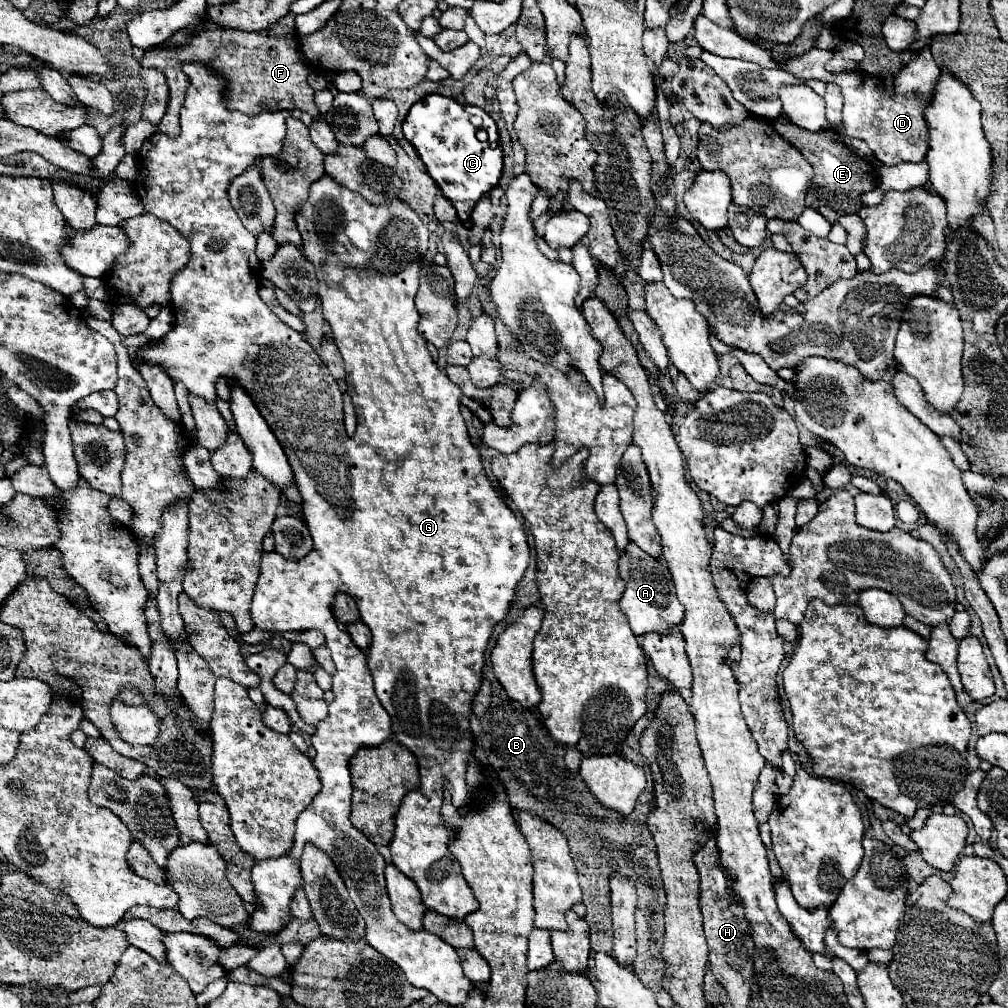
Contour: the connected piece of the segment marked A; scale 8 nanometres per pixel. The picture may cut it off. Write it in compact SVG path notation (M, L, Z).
M629 541L619 557L619 577L625 581L625 593L619 601L619 607L625 613L635 635L643 635L649 631L667 633L669 627L681 623L683 607L677 601L675 587L665 563L657 561L641 547L637 547L633 541Z

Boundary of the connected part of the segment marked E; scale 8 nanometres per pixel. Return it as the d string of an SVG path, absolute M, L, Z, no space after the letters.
M779 117L773 125L783 139L787 139L789 143L793 143L795 149L799 149L803 153L803 157L811 163L811 167L815 169L815 177L813 177L813 183L807 191L807 207L819 211L829 223L837 223L839 217L847 215L847 213L857 213L861 209L861 193L865 191L871 191L877 187L877 171L875 167L853 155L849 149L845 149L847 145L841 143L843 139L831 131L831 129L825 129L825 131L805 131L801 127L793 127L791 121L787 121L785 117Z

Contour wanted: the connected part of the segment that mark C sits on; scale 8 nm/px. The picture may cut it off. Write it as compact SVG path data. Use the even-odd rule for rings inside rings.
M437 93L417 101L403 121L405 139L417 149L429 175L453 203L461 221L467 221L475 203L499 183L503 169L501 149L491 147L491 141L477 141L477 129L485 129L491 135L491 141L497 139L497 125L481 107L459 103Z

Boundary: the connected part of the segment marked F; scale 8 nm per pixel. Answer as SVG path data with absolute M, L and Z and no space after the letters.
M287 13L279 19L271 29L265 31L241 31L241 29L215 29L215 31L197 31L189 37L189 43L177 47L153 47L147 49L143 59L139 59L141 67L165 71L169 83L169 107L159 123L157 131L167 137L179 135L179 111L183 107L183 99L187 95L189 77L181 69L183 63L207 65L213 71L221 71L227 79L223 101L229 111L241 111L245 115L257 115L263 111L281 111L281 109L301 109L309 113L313 119L323 117L315 105L315 91L307 83L309 65L299 51L299 41L295 33L295 15Z

